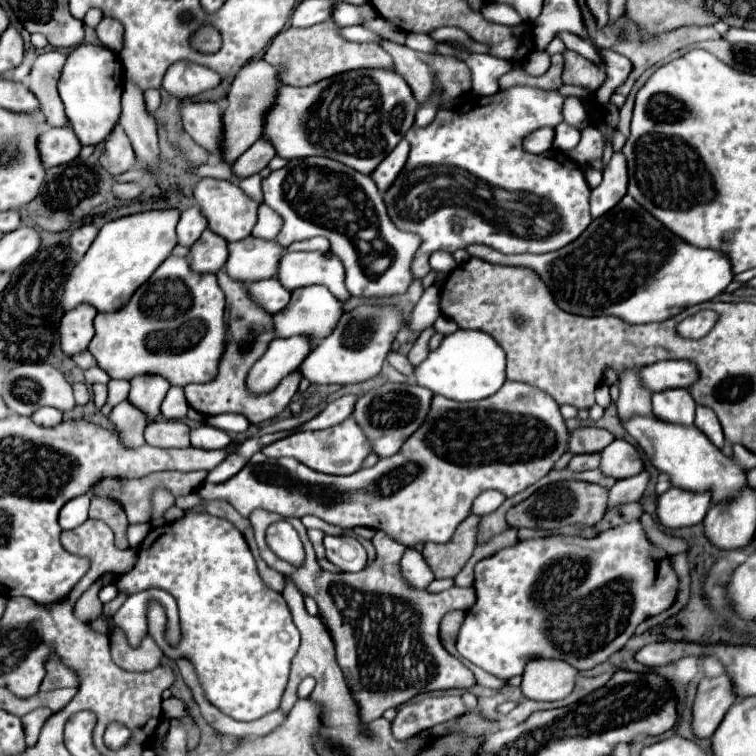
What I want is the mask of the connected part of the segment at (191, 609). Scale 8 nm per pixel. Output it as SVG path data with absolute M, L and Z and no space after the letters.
M186 512L184 518L172 524L152 528L138 548L136 566L122 574L116 580L116 586L126 594L148 590L150 586L172 592L180 608L180 642L170 646L164 638L164 630L158 632L154 640L168 658L176 660L178 656L186 656L192 660L208 700L224 714L234 720L258 720L280 707L291 661L298 652L300 634L282 594L270 590L262 582L254 556L234 524L210 514Z

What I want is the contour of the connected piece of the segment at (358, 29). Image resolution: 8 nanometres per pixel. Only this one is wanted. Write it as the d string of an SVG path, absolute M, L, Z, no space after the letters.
M348 26L348 28L344 28L342 36L348 40L366 40L366 42L382 42L384 40L382 36L378 36L376 32L368 30L364 26Z

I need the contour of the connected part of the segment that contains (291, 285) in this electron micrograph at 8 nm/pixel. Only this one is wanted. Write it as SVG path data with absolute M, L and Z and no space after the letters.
M284 252L278 280L288 290L324 284L340 302L350 298L344 286L344 266L338 256L332 256L332 252Z

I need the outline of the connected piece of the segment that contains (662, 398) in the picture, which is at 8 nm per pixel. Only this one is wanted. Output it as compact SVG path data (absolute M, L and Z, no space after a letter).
M672 388L664 392L656 392L652 396L654 416L660 420L676 422L676 424L694 424L694 408L696 402L690 396L688 388Z

